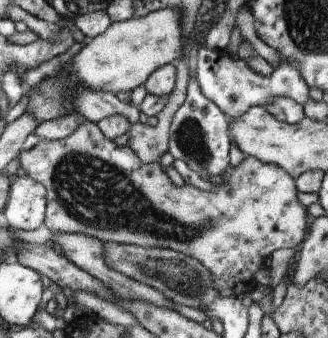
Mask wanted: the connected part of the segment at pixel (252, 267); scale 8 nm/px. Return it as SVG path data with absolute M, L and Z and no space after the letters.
M82 122L68 138L38 142L30 150L22 150L18 156L20 168L32 180L46 188L46 214L44 226L52 234L86 234L104 244L126 244L138 248L168 248L196 258L210 270L214 286L220 298L242 296L254 290L254 274L266 264L278 248L296 248L304 242L310 216L298 202L296 180L274 164L264 164L254 156L246 156L238 166L226 166L220 174L226 182L216 184L214 190L202 192L194 186L174 186L160 168L160 164L142 164L138 156L128 148L118 148L106 138L92 122Z

